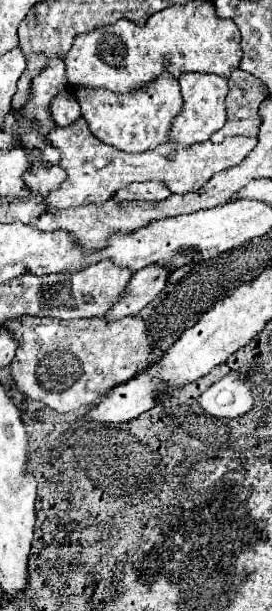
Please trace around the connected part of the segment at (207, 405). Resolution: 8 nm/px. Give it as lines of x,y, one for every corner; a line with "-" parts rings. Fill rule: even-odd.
231,372
199,396
199,406
215,418
239,418
253,408
251,384
241,372

